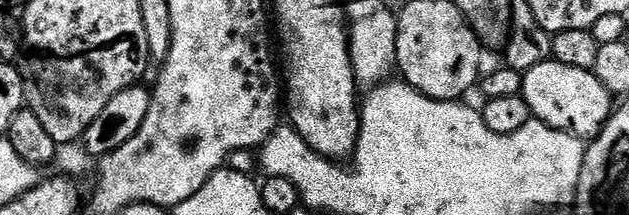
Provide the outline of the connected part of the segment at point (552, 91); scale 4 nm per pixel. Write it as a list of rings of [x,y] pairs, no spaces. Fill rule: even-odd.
[[[548,61],[533,65],[533,69],[522,72],[522,77],[521,94],[532,116],[553,129],[590,141],[603,132],[603,126],[611,118],[613,97],[605,85],[597,81],[594,71],[573,69],[569,65]]]

